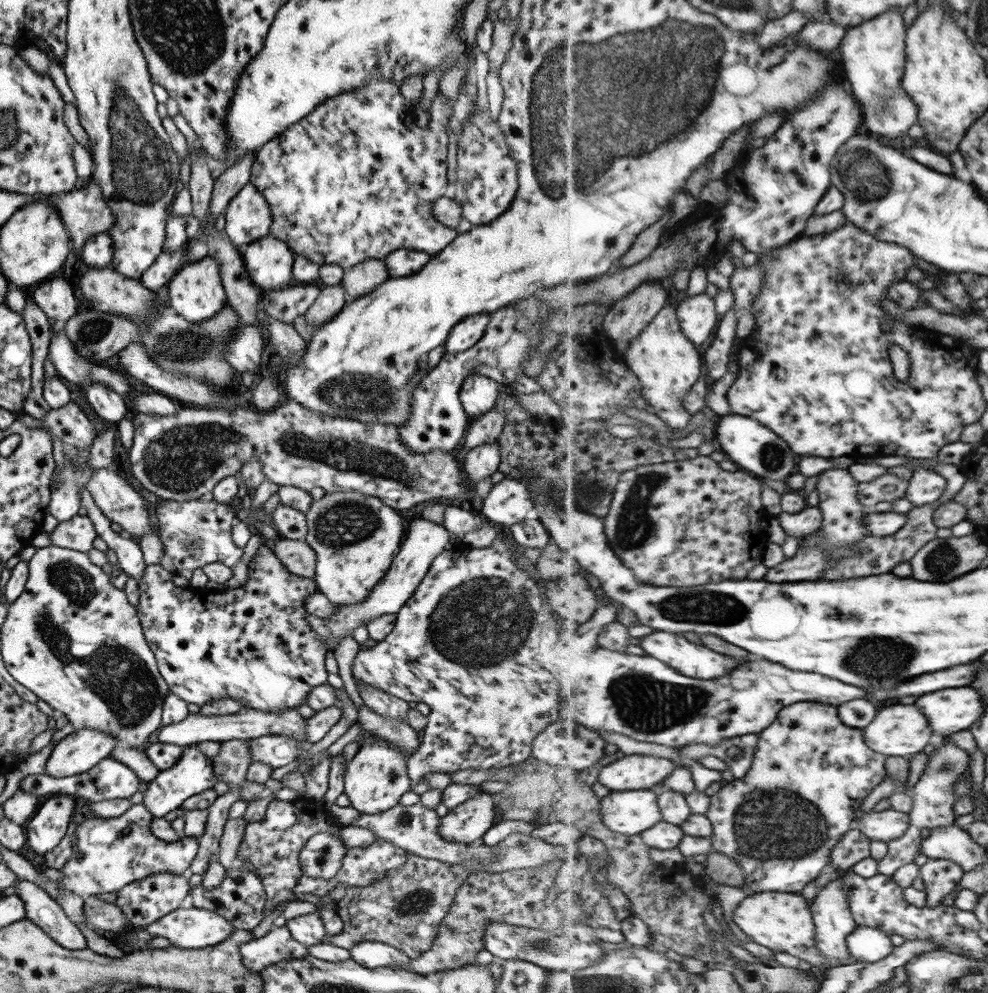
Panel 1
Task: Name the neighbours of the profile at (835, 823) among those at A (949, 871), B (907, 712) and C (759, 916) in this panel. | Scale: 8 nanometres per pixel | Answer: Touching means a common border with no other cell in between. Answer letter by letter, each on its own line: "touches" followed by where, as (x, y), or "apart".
A: apart
B: touches (871, 747)
C: touches (776, 890)

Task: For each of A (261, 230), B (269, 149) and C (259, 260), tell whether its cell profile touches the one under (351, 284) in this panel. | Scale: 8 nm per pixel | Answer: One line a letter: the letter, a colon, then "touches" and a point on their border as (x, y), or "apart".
A: apart
B: touches (362, 259)
C: apart

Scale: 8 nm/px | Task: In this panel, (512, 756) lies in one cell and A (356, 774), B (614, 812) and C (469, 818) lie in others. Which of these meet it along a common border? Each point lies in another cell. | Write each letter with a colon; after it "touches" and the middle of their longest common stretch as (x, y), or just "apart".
A: touches (407, 773)
B: apart
C: apart

